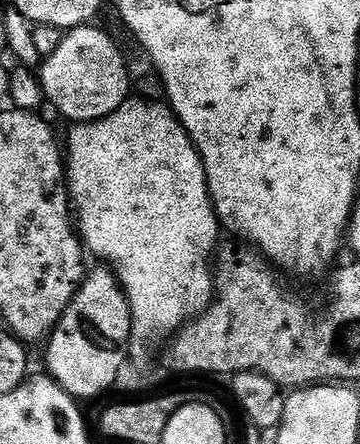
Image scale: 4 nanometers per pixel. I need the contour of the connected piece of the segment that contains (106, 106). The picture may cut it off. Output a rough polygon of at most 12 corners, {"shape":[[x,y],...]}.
{"shape":[[71,27],[40,82],[71,124],[108,117],[131,98],[118,43]]}

